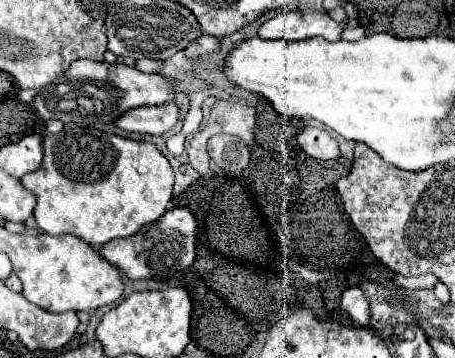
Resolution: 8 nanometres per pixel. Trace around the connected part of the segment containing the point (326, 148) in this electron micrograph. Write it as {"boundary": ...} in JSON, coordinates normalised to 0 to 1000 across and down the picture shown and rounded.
{"boundary":[[[666,358],[653,380],[657,408],[675,425],[675,436],[697,447],[736,447],[745,441],[745,402],[723,380],[723,369],[705,358]]]}

